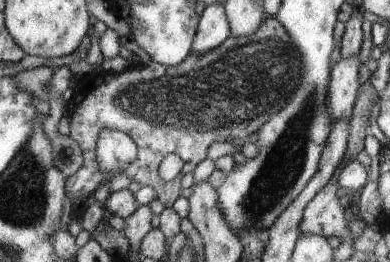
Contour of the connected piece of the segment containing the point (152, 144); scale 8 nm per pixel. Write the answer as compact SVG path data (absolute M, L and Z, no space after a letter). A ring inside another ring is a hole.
M269 17L264 18L253 34L242 37L229 35L215 50L205 54L192 52L181 65L165 66L152 62L147 65L127 66L120 70L107 69L96 74L80 75L75 85L75 95L67 107L70 118L69 135L81 147L84 162L81 168L69 177L65 192L72 196L72 202L79 197L92 199L92 192L99 182L105 182L103 176L97 174L97 134L100 136L104 130L111 129L128 134L137 145L136 159L125 168L128 177L142 186L151 186L165 207L173 207L173 202L179 198L181 177L193 172L207 158L209 147L216 142L229 142L235 138L245 140L249 134L259 132L261 126L287 104L285 100L291 98L291 94L301 82L301 72L303 62L297 52L297 46L293 44L293 38L279 20ZM169 154L177 154L184 163L181 175L165 182L159 176L159 164Z

